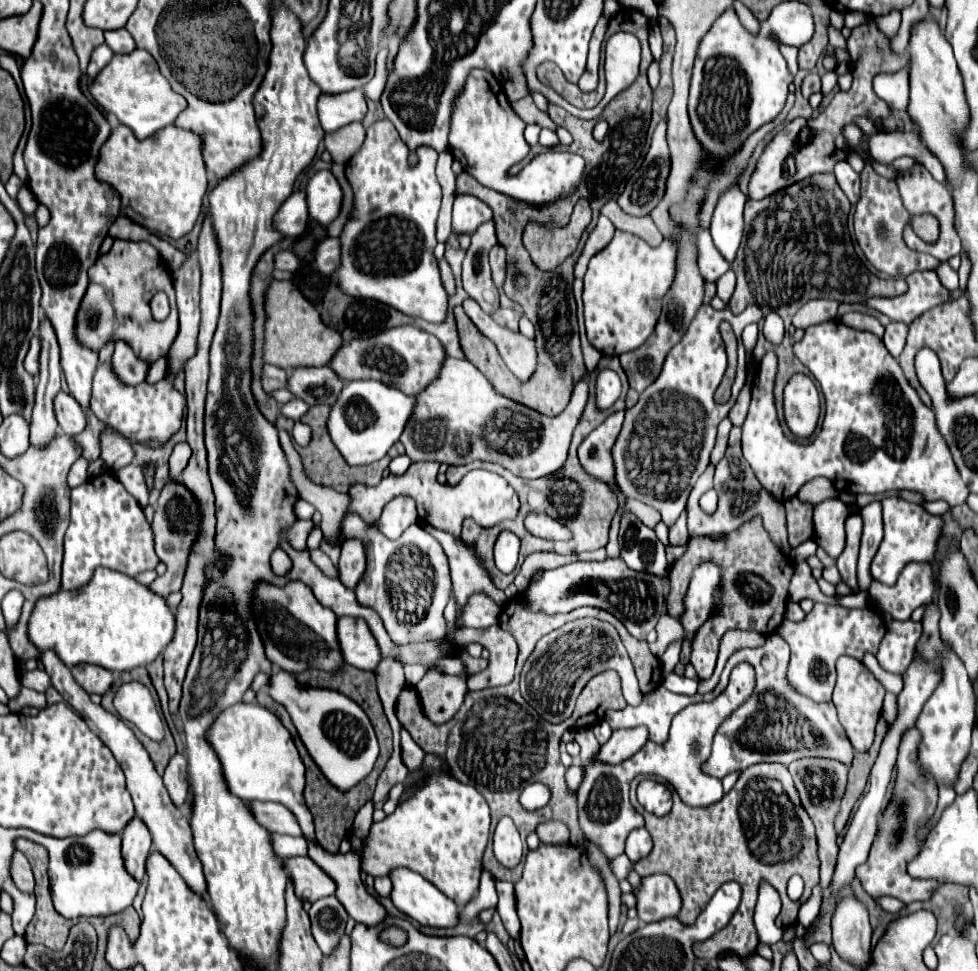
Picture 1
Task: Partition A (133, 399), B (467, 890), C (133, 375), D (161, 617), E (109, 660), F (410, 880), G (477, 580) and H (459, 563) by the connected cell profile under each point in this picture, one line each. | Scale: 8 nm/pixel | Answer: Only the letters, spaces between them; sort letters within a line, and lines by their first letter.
A
B
C
D E
F
G H

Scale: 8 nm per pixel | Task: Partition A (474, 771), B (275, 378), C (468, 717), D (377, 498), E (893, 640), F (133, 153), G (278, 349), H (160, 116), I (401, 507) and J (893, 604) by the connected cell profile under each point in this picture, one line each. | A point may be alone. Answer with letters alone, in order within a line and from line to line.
A C
B
D
E
F
G
H
I
J

